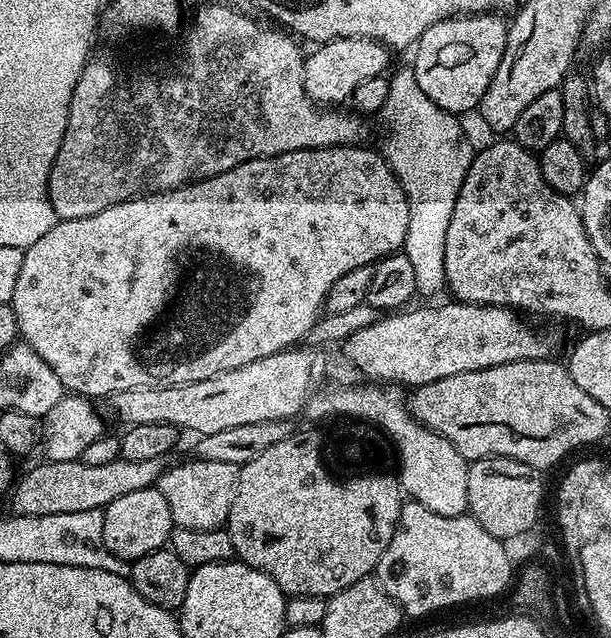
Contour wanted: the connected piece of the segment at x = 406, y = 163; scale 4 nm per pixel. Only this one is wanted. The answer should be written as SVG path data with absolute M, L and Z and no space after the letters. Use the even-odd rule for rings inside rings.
M413 68L393 70L390 77L390 87L388 89L388 99L384 99L384 107L380 114L382 125L386 128L386 142L380 145L381 152L384 154L386 162L390 165L390 170L398 177L398 182L402 184L402 189L406 192L406 198L410 204L410 222L408 223L408 235L404 239L401 247L401 252L408 255L408 259L412 262L414 274L416 274L416 287L421 296L426 296L426 299L434 299L438 292L443 292L446 289L446 272L444 271L444 239L448 235L448 223L452 219L452 207L456 207L456 199L460 195L460 187L464 183L464 179L468 175L468 167L472 163L476 149L475 146L470 146L470 141L466 138L466 133L462 130L462 125L457 116L448 111L444 111L440 107L436 107L436 103L432 103L432 99L428 99L428 95L424 95L424 90L420 87L420 83L416 83L416 75Z

